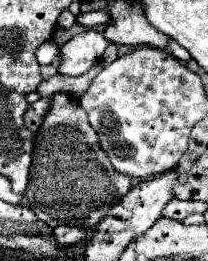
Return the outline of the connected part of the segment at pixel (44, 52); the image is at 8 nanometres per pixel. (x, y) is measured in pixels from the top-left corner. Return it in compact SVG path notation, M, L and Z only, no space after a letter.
M46 41L40 49L38 49L38 63L40 65L48 65L48 63L52 63L52 59L56 57L56 53L58 53L58 47L56 47L56 43L54 41Z

